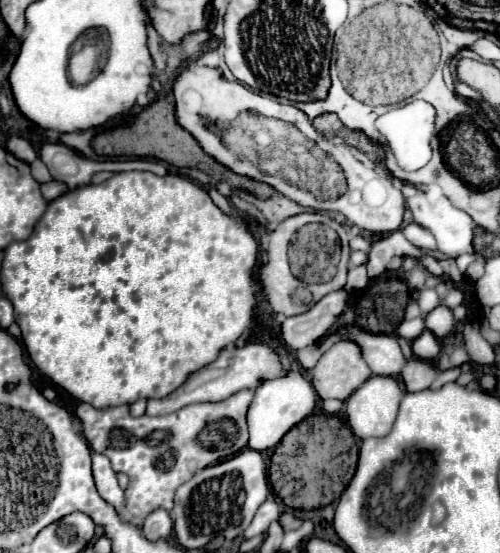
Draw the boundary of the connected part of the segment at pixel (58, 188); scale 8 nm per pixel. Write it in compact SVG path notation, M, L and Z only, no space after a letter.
M47 182L47 184L41 184L41 192L45 194L47 200L53 200L57 198L59 194L63 194L67 190L67 186L63 182Z

